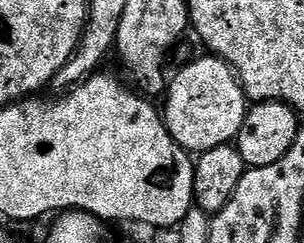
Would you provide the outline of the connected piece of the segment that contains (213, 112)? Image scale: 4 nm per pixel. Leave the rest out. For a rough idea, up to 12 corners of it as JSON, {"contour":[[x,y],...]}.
{"contour":[[204,55],[171,76],[163,119],[190,154],[234,143],[247,111],[233,67]]}

